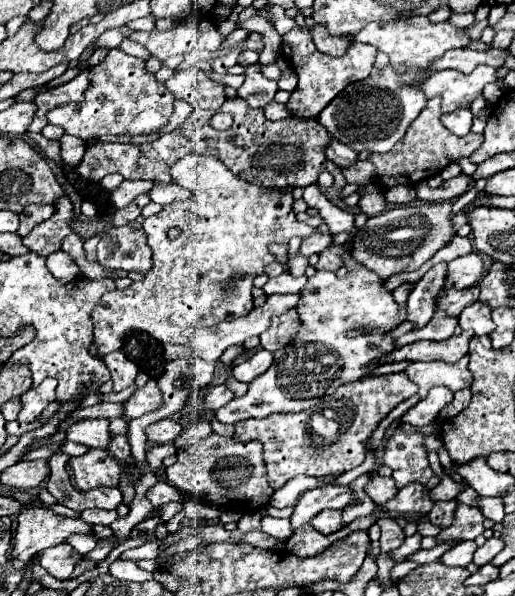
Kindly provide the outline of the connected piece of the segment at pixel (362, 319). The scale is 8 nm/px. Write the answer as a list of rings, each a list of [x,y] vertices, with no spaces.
[[[352,238],[346,244],[348,250],[342,262],[348,274],[336,278],[334,272],[316,272],[308,278],[302,300],[296,306],[304,326],[286,348],[274,352],[274,362],[268,372],[254,378],[244,396],[232,398],[214,412],[218,422],[238,424],[274,412],[302,412],[312,408],[338,386],[366,376],[378,366],[378,356],[394,350],[394,340],[384,334],[406,320],[406,306],[398,306],[380,278],[353,259]]]

